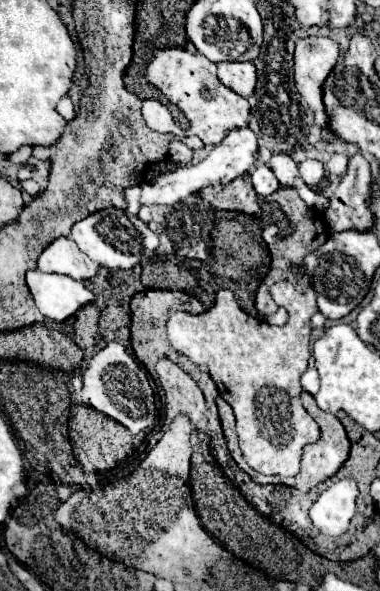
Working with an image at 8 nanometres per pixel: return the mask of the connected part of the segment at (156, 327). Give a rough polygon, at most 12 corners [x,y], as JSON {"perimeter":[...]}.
{"perimeter":[[145,290],[131,298],[131,348],[155,374],[169,356],[165,324],[187,304],[201,302],[173,290]]}

